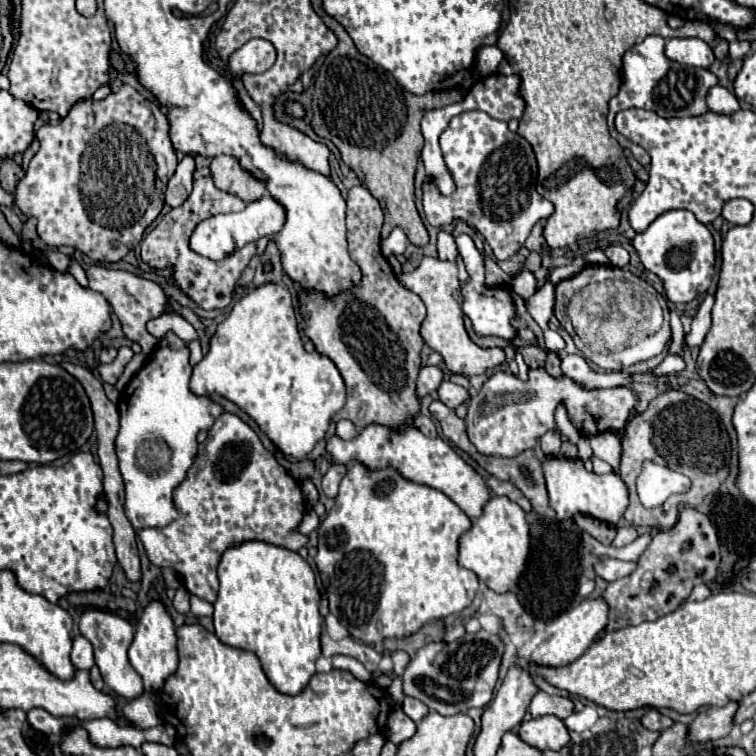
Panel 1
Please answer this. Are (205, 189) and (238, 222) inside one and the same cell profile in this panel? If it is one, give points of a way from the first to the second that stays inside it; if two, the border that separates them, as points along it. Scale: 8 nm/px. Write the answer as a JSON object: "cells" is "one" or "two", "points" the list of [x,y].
{"cells":"two","points":[[246,202],[246,207],[242,211],[212,215],[198,223],[192,232]]}

